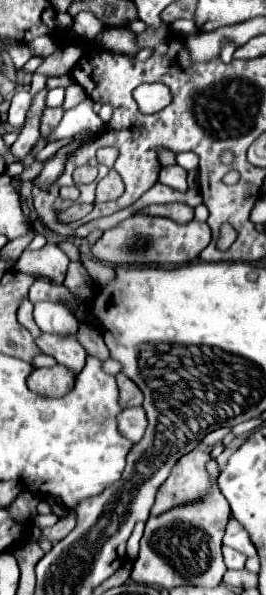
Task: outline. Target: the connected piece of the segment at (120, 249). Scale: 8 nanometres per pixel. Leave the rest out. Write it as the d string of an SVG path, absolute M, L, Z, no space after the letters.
M134 214L122 220L118 226L106 230L102 238L92 246L96 260L118 264L186 264L198 258L198 254L210 244L210 226L206 222L190 220L188 224L176 224L170 218Z

